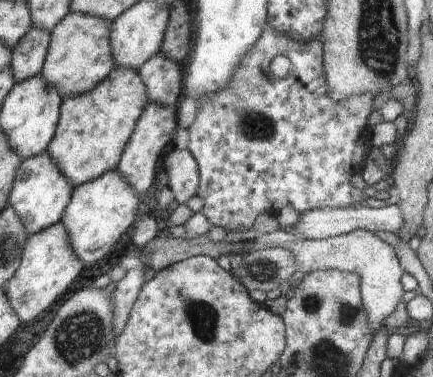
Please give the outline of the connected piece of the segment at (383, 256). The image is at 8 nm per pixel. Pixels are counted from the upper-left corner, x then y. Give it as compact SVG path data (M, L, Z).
M276 229L268 234L259 233L254 240L244 242L246 243L244 252L239 253L242 257L265 248L282 247L294 253L296 271L308 273L318 269L335 268L339 271L359 274L362 304L367 310L368 322L375 331L383 326L383 319L393 313L397 304L402 301L404 289L401 278L404 271L401 270L396 250L372 231L356 229L328 239L310 240L297 233Z

